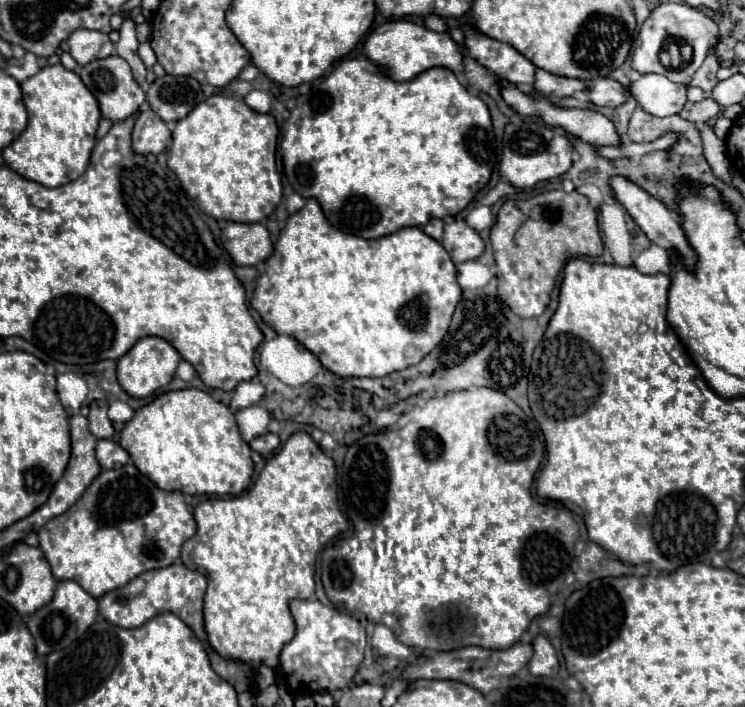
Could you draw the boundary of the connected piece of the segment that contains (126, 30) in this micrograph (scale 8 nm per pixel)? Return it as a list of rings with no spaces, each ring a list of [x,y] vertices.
[[[126,14],[124,22],[122,22],[122,28],[120,28],[120,42],[116,44],[116,54],[122,56],[130,64],[130,68],[134,72],[134,78],[140,84],[140,88],[148,88],[146,66],[142,64],[140,56],[136,54],[136,48],[138,48],[138,40],[136,40],[136,32],[134,32],[134,22]]]

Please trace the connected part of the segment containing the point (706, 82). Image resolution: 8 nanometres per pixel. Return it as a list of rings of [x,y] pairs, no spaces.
[[[708,54],[708,58],[704,60],[704,64],[698,68],[698,72],[694,74],[690,86],[698,86],[704,92],[712,92],[716,86],[716,72],[718,72],[720,64],[716,60],[714,54]]]

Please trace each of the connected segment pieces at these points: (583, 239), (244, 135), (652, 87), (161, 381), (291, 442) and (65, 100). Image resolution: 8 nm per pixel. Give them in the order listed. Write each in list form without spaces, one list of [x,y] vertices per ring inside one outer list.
[[[552,190],[538,194],[530,200],[508,200],[502,204],[496,224],[490,232],[490,242],[494,248],[496,260],[496,276],[498,276],[498,296],[510,306],[514,314],[520,318],[534,318],[540,316],[550,300],[550,292],[554,282],[564,268],[564,264],[572,256],[600,256],[602,254],[602,238],[596,224],[596,208],[590,204],[586,196],[580,192],[566,194],[564,190]]]
[[[214,94],[200,102],[186,118],[178,120],[172,146],[168,148],[168,168],[178,176],[182,188],[206,216],[232,222],[262,222],[283,197],[281,175],[275,163],[277,144],[278,126],[270,114],[254,112],[242,98]]]
[[[644,74],[628,86],[638,104],[654,116],[678,114],[686,104],[686,86],[676,84],[660,74]]]
[[[146,336],[146,338],[140,338],[120,360],[118,360],[118,382],[120,386],[134,398],[148,398],[150,394],[154,394],[156,390],[164,388],[174,372],[176,372],[176,366],[180,362],[180,354],[178,350],[164,338],[158,338],[158,336]]]
[[[294,432],[288,438],[288,442],[266,462],[266,466],[260,472],[258,480],[254,482],[254,486],[244,496],[208,498],[208,500],[204,500],[202,504],[198,504],[194,508],[194,520],[198,524],[198,530],[194,534],[196,540],[192,538],[192,540],[184,542],[184,546],[182,546],[182,562],[190,570],[196,570],[196,572],[204,574],[206,580],[208,580],[208,590],[206,590],[206,596],[204,596],[204,630],[208,634],[208,644],[222,658],[242,660],[242,662],[252,662],[252,664],[266,664],[270,668],[276,668],[278,666],[278,654],[280,654],[282,646],[292,640],[294,630],[296,630],[292,614],[288,610],[288,602],[292,598],[314,598],[316,554],[330,538],[334,538],[336,534],[344,532],[349,527],[349,522],[340,508],[338,508],[338,500],[336,500],[336,468],[334,468],[334,460],[320,450],[320,446],[312,440],[312,436],[308,432]]]
[[[62,64],[44,66],[36,76],[24,80],[20,88],[28,110],[28,126],[10,146],[2,150],[6,164],[22,178],[48,188],[76,180],[88,168],[96,144],[96,130],[100,122],[100,106],[96,98],[84,86],[80,76],[66,70]]]

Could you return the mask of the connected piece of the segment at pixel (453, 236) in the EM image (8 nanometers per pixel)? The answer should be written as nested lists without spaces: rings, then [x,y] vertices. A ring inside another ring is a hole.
[[[454,220],[444,226],[442,246],[452,256],[454,264],[474,260],[484,252],[484,242],[476,230],[472,230],[464,220]]]

